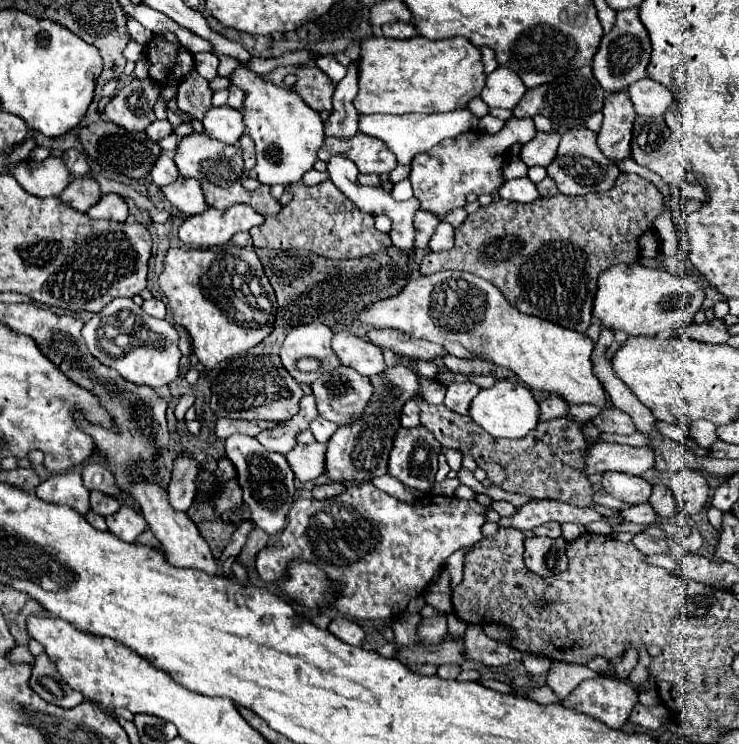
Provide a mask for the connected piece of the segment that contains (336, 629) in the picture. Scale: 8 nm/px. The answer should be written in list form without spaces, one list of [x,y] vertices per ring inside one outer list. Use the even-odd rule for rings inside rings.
[[[334,618],[334,620],[330,622],[328,630],[330,630],[336,638],[340,638],[342,642],[352,644],[352,646],[362,646],[364,636],[366,636],[364,630],[362,630],[356,622],[352,622],[352,620],[348,620],[348,618]]]

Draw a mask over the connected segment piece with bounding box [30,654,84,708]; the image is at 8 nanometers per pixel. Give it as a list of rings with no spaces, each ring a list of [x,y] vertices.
[[[46,654],[36,656],[32,664],[32,676],[30,676],[30,688],[44,698],[50,704],[56,704],[60,708],[74,708],[78,706],[84,696],[76,690],[72,690],[56,672],[56,666],[50,662]]]

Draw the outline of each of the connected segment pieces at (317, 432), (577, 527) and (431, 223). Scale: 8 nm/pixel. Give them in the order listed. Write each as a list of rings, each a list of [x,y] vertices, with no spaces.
[[[316,416],[316,418],[310,422],[310,430],[312,430],[312,434],[316,436],[318,442],[328,442],[328,438],[334,434],[336,428],[338,428],[336,422],[326,420],[326,418],[322,418],[322,416]]]
[[[570,522],[562,524],[562,536],[566,540],[566,542],[572,542],[572,540],[576,540],[576,538],[580,538],[584,532],[586,532],[586,528],[580,524],[570,524]]]
[[[416,210],[414,216],[414,228],[416,228],[416,248],[430,252],[430,238],[436,230],[436,226],[440,224],[440,218],[436,218],[436,214],[428,214],[426,210]]]

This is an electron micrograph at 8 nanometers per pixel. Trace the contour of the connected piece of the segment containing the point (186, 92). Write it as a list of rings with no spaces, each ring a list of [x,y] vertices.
[[[192,72],[178,86],[178,108],[192,114],[196,120],[202,120],[204,112],[212,108],[212,94],[208,80],[198,72]]]

